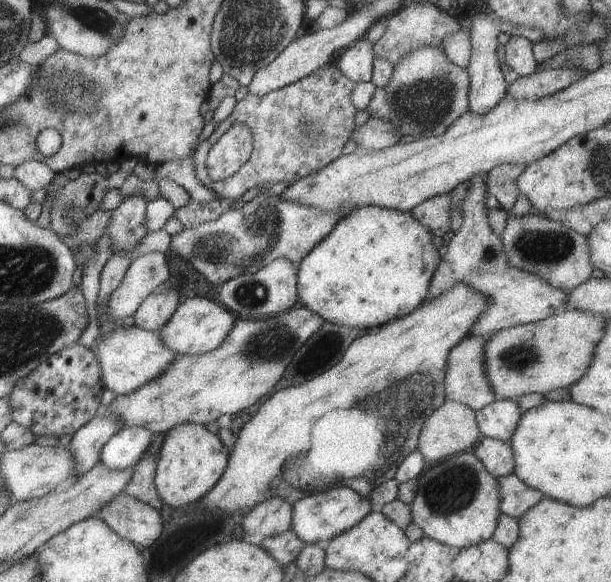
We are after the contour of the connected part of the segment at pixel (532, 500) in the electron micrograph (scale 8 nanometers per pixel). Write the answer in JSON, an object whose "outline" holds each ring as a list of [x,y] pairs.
{"outline":[[[515,472],[497,479],[500,491],[500,511],[516,519],[545,497],[541,491],[525,485]]]}

